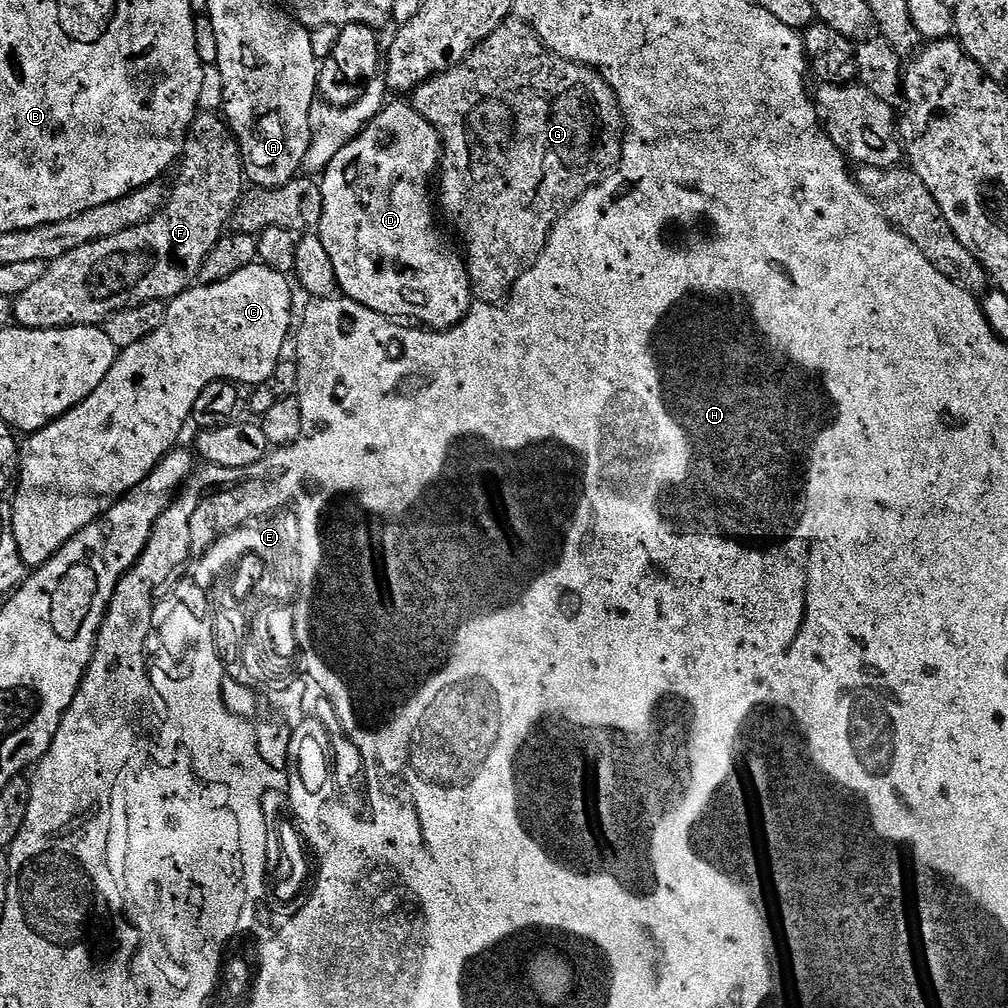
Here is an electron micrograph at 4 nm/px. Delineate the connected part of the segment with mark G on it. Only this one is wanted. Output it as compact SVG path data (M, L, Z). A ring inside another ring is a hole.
M522 18L511 19L502 21L485 40L483 37L469 51L463 62L444 72L437 72L415 85L416 97L411 97L410 100L412 107L416 108L418 114L422 114L422 118L426 118L426 122L430 122L440 135L442 155L438 169L438 208L442 216L444 211L445 218L456 227L461 242L468 247L468 256L466 255L468 278L472 282L472 295L480 302L500 302L505 299L506 293L516 283L520 273L543 252L551 223L557 212L569 207L573 200L578 200L581 193L589 189L588 173L594 173L597 164L602 164L612 157L615 159L623 143L623 116L611 83L603 76L599 76L596 69L589 68L587 64L567 60L555 50L547 48L538 33Z

